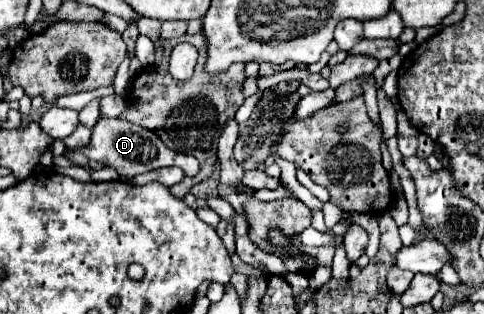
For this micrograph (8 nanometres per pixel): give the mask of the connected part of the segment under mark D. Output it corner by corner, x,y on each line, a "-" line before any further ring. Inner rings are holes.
99,116
97,124
93,126
91,142
77,152
85,154
89,160
113,166
119,172
119,176
125,176
125,178
133,178
137,174
163,168
163,166
179,166
187,176
195,176
199,172
199,160
195,156
167,148
153,130
147,130
133,122
125,122
123,118

